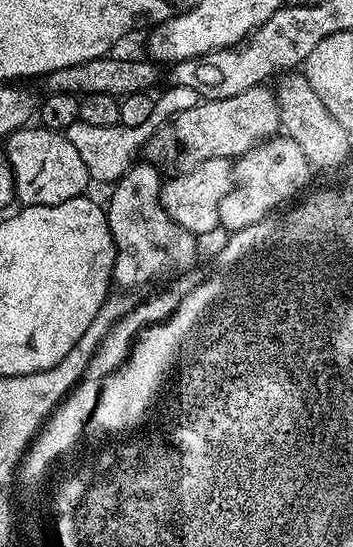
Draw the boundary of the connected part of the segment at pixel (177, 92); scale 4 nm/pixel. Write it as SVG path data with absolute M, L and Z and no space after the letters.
M193 85L174 86L159 96L140 126L127 124L127 122L121 122L114 126L86 126L77 122L68 127L66 135L70 146L74 146L74 150L78 150L78 154L82 154L82 162L86 162L88 175L93 181L115 182L132 167L134 161L141 155L145 142L158 129L165 127L176 114L192 109L199 102L199 92Z

